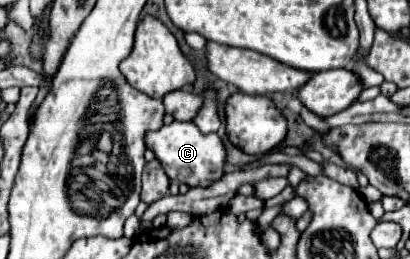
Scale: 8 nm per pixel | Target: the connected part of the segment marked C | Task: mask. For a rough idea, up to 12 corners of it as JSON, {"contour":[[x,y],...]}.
{"contour":[[172,121],[144,141],[170,179],[206,187],[224,175],[216,133]]}

